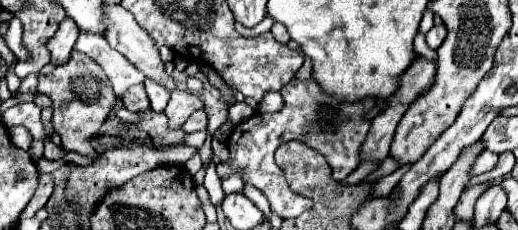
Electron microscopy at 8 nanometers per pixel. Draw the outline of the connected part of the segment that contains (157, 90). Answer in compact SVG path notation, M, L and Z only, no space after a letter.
M145 79L145 89L147 89L147 95L149 95L149 101L151 101L151 109L153 111L165 111L167 103L169 103L169 89L155 83L153 79Z

